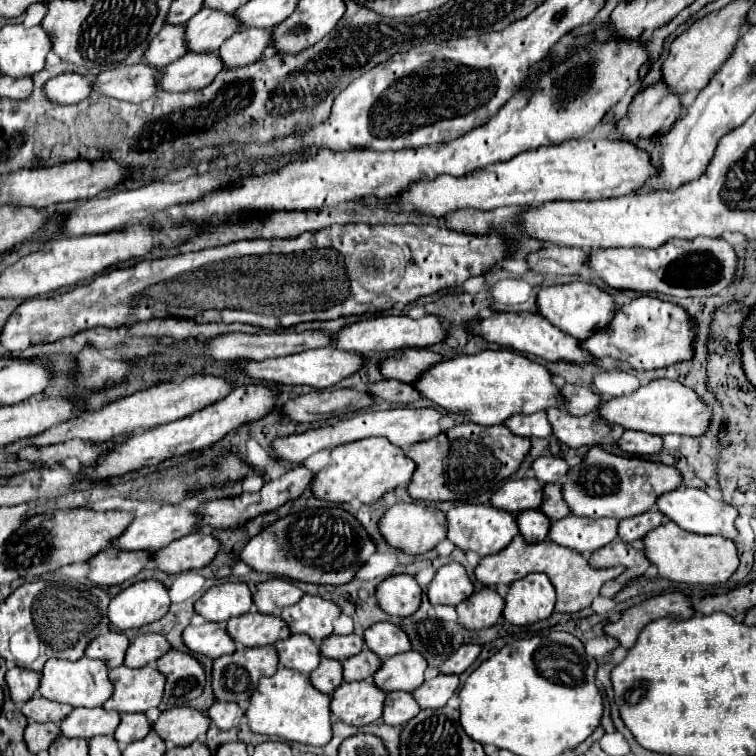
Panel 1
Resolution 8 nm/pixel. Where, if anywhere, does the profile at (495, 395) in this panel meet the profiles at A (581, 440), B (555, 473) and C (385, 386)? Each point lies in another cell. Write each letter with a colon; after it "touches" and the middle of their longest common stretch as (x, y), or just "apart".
A: touches (552, 407)
B: apart
C: touches (416, 390)

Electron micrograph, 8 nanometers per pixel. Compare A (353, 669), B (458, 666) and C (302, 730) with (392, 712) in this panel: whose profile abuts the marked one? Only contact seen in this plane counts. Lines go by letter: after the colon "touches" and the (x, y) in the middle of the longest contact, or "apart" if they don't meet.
A: apart
B: apart
C: apart

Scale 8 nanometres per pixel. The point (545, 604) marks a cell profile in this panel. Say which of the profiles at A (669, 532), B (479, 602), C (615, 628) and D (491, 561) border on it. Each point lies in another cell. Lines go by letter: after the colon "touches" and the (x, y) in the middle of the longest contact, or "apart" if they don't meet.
A: apart
B: touches (503, 607)
C: apart
D: touches (549, 581)

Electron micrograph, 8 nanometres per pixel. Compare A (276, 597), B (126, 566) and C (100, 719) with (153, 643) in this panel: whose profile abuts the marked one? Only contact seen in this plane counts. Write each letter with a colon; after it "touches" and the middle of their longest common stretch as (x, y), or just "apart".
A: apart
B: apart
C: apart

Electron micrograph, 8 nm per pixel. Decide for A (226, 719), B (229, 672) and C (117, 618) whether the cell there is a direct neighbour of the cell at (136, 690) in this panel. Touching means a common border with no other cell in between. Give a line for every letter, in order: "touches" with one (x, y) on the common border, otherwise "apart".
A: apart
B: apart
C: apart

